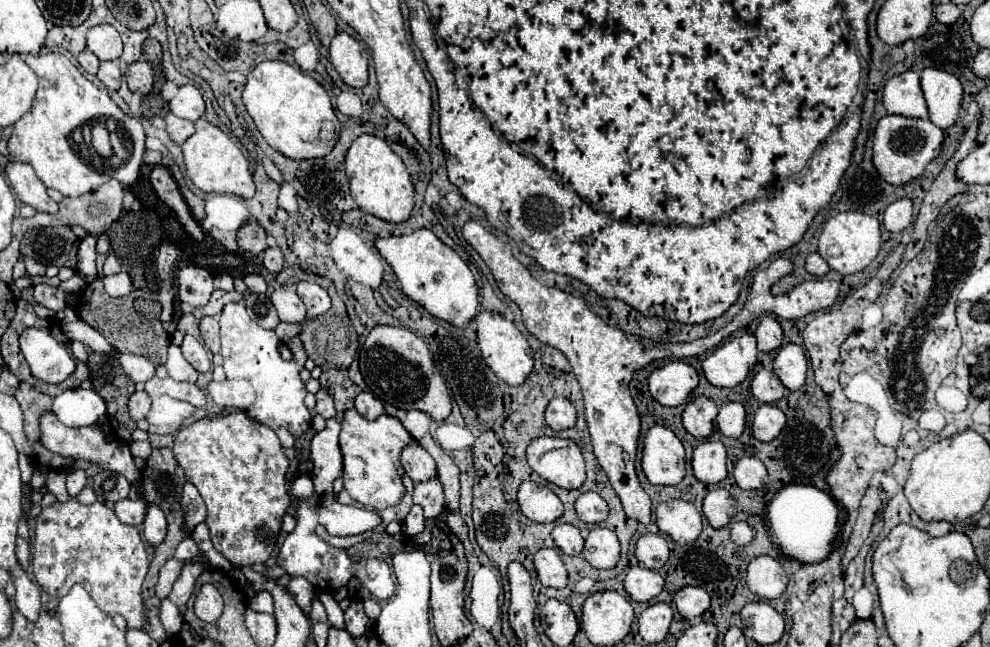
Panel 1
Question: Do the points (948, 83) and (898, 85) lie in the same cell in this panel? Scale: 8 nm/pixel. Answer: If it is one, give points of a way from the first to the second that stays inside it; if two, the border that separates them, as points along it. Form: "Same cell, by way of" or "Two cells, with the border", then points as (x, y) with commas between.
Two cells, with the border (919, 72), (921, 89), (924, 93), (924, 98), (926, 99), (929, 118)

